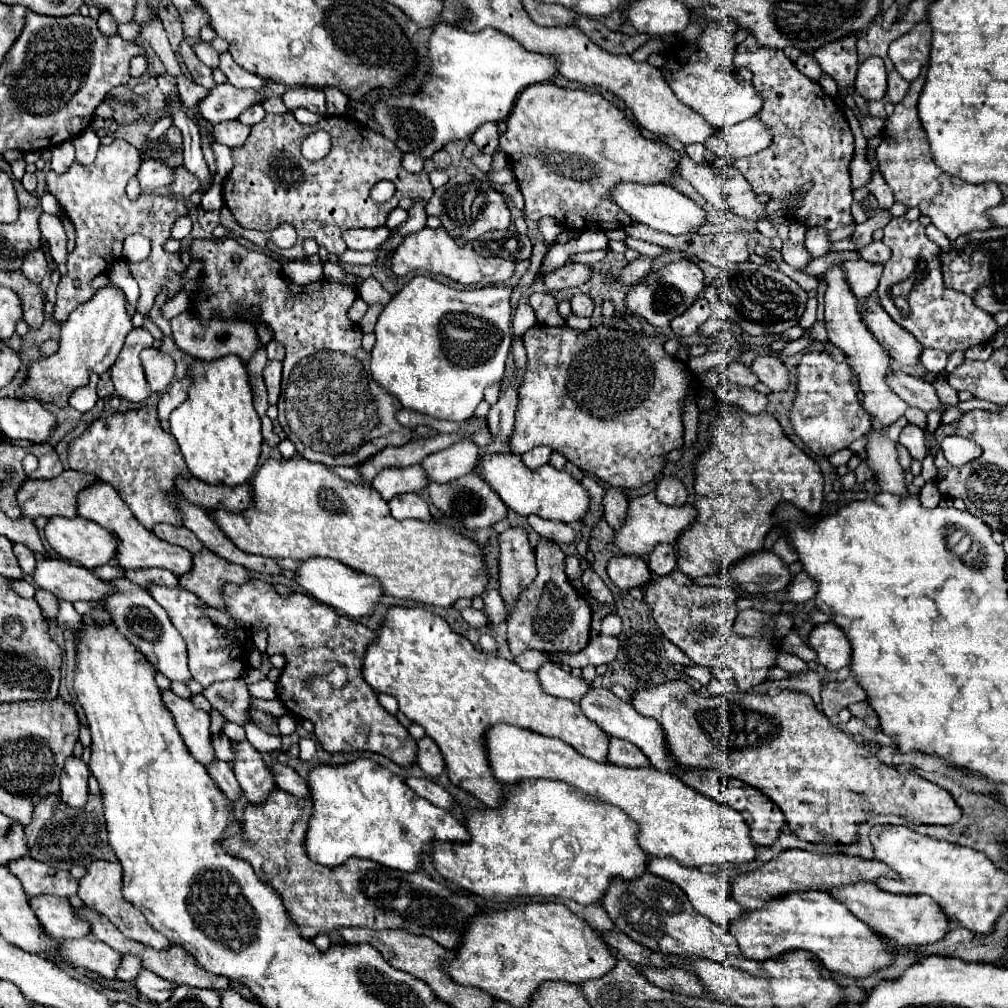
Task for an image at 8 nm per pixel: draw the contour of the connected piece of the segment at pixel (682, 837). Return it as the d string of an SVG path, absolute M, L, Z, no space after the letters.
M494 724L488 728L484 732L484 748L492 774L502 784L516 784L526 778L550 778L618 806L638 824L638 844L650 856L672 856L690 868L754 860L754 844L742 814L698 794L670 772L662 772L654 766L628 768L610 762L594 762L580 756L560 738L546 738L512 724Z

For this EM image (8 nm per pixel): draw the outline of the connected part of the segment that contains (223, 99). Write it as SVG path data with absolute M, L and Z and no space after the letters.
M264 80L264 86L260 90L252 90L252 88L234 88L232 84L224 82L224 84L216 84L208 96L204 96L196 108L198 114L202 118L206 118L210 124L222 122L222 120L238 120L238 116L242 112L246 112L246 108L260 104L262 102L262 90L270 88L270 80Z

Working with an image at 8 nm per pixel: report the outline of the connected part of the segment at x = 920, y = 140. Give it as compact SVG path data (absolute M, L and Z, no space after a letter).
M926 68L910 84L910 90L906 92L906 96L902 98L902 102L896 104L894 114L886 120L882 142L876 148L878 168L884 174L884 180L890 186L894 200L898 204L904 204L906 208L920 208L920 212L928 216L932 224L942 234L946 234L948 240L956 240L958 236L968 234L972 230L990 228L986 210L1002 202L1002 192L996 182L968 184L956 176L948 176L946 172L940 172L932 164L932 158L928 152L928 140L924 140L924 130L920 128L920 120L916 116L916 104L926 78L924 74L926 74Z

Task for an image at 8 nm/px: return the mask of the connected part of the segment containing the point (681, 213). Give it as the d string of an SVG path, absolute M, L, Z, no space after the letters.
M620 182L614 184L608 192L608 198L618 204L618 208L622 212L626 212L634 222L644 224L654 228L656 232L664 232L664 234L688 234L694 232L698 226L704 224L706 212L690 198L686 198L684 194L680 194L678 190L674 190L668 184L638 184L638 182Z

